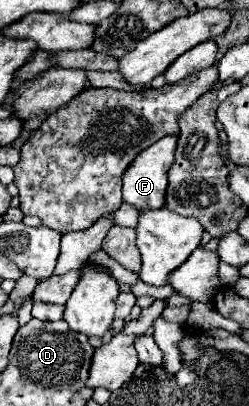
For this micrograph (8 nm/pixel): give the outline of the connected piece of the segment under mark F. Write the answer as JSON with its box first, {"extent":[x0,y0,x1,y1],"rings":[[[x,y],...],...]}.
{"extent":[124,137,176,211],"rings":[[[176,137],[160,139],[160,143],[148,147],[136,157],[136,163],[124,173],[124,201],[136,207],[138,211],[162,209],[166,187],[168,187],[168,169],[174,163]]]}

